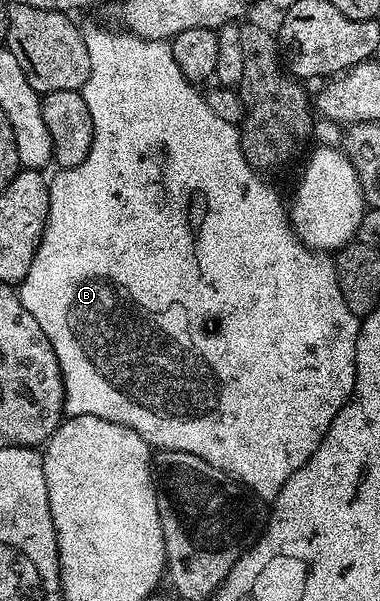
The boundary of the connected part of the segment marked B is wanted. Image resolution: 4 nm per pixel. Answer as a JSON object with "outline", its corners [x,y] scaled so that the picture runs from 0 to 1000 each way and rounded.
{"outline":[[[258,40],[221,47],[216,62],[232,77],[237,128],[211,151],[242,190],[242,243],[211,276],[166,280],[145,300],[129,301],[121,381],[74,456],[42,479],[63,516],[95,529],[153,597],[174,651],[171,691],[261,692],[358,715],[408,747],[516,755],[516,762],[624,799],[639,814],[661,812],[682,834],[718,835],[742,805],[821,762],[863,709],[932,656],[945,527],[916,516],[916,502],[895,489],[876,431],[829,423],[774,391],[747,333],[742,339],[653,270],[629,215],[566,190],[539,158],[474,123],[445,72],[382,67],[329,50],[297,53]]]}

